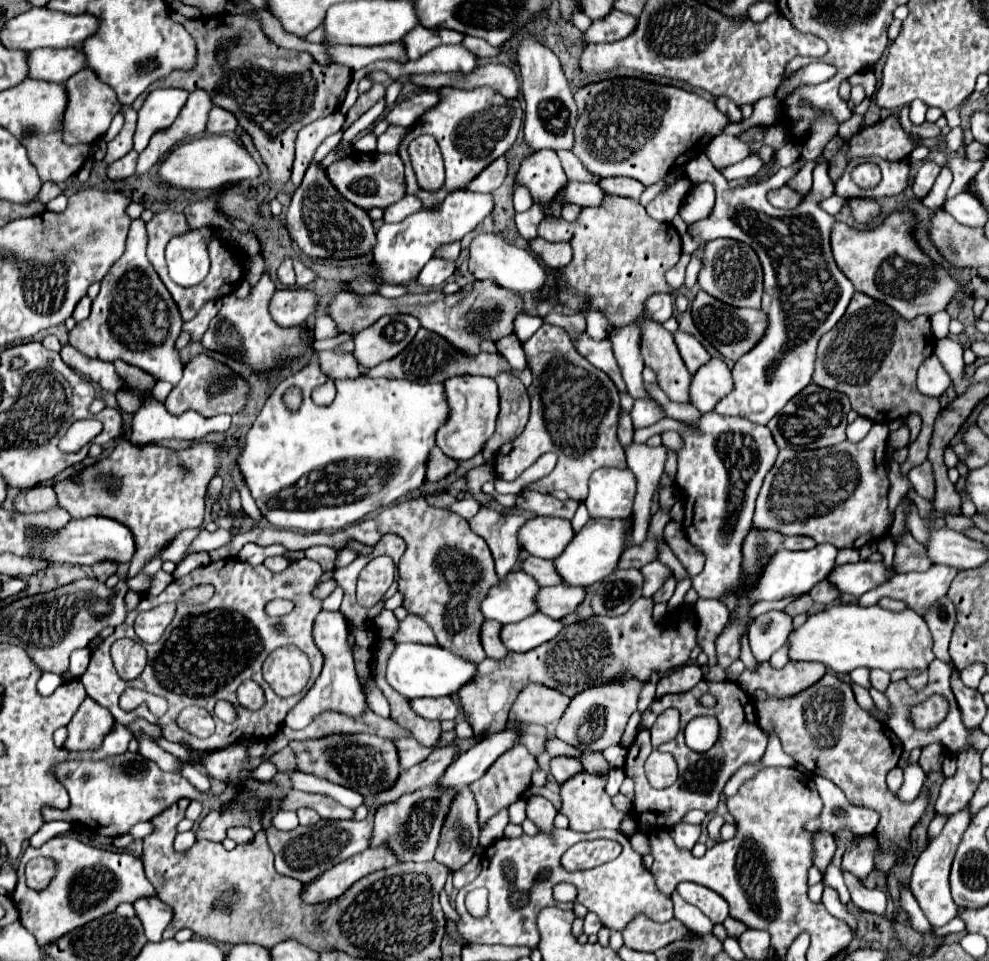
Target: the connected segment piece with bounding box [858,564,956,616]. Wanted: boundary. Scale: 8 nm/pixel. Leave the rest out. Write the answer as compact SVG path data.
M934 564L928 572L910 572L910 574L898 574L890 582L882 584L880 588L864 594L858 598L860 606L872 606L878 604L880 598L892 598L906 602L912 610L916 610L920 616L924 614L924 608L938 602L946 592L956 576L956 568Z

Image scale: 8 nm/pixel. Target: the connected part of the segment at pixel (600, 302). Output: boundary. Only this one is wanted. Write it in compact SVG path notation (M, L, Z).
M608 196L608 200L598 208L584 208L574 222L566 222L564 218L546 216L538 226L538 236L548 242L570 242L574 248L574 260L562 268L562 280L564 284L570 284L572 290L578 290L578 294L586 294L590 298L590 306L596 310L604 310L610 318L610 324L620 328L624 324L636 322L644 310L644 302L648 296L656 292L668 292L676 294L674 288L668 288L668 282L664 280L664 274L680 260L682 254L682 242L672 224L664 224L658 220L652 220L646 210L640 206L638 200L632 198L620 198L620 196Z

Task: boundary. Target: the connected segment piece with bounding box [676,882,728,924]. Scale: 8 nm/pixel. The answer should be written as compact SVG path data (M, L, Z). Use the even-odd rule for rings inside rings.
M680 882L678 884L678 894L692 906L700 908L712 922L722 924L728 916L728 902L724 898L704 886L698 886L694 882Z

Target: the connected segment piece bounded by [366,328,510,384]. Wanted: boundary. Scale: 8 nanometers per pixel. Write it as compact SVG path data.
M420 328L416 338L392 360L386 360L374 368L370 368L366 372L366 376L372 378L406 378L412 382L444 382L452 376L466 376L466 374L474 374L474 376L490 376L494 378L498 372L510 368L508 362L504 358L500 358L498 354L488 354L488 352L480 352L476 356L470 356L466 352L460 352L458 348L452 348L452 344L448 344L446 340L442 340L442 336L436 336L434 332L428 332L426 328Z

